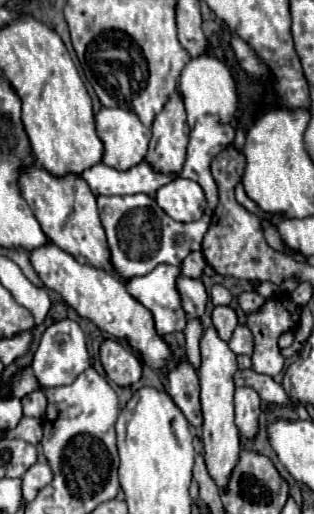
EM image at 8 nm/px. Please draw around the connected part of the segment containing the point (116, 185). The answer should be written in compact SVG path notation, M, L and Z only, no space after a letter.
M147 161L139 163L129 171L117 171L103 163L87 169L83 173L93 195L135 195L147 193L153 195L159 187L173 181L175 175L155 173Z

